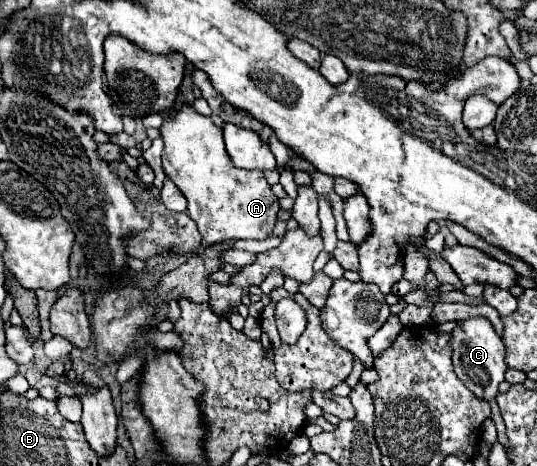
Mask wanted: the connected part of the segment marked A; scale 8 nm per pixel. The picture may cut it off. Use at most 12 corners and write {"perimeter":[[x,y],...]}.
{"perimeter":[[192,106],[162,116],[162,166],[204,244],[266,240],[280,204]]}

